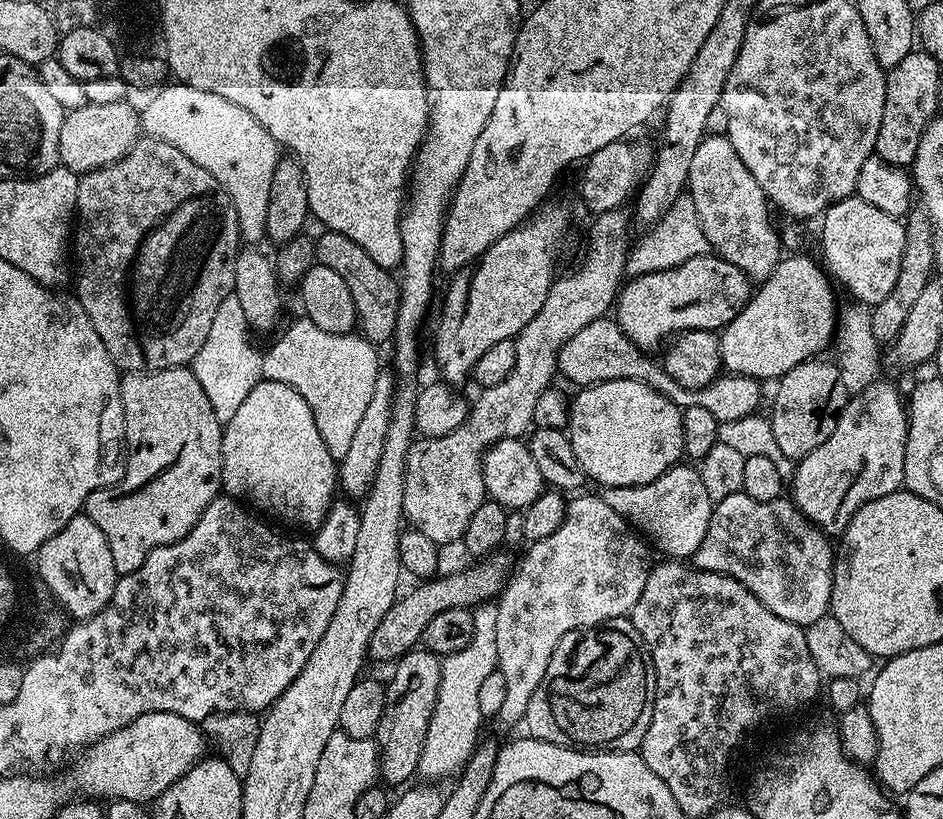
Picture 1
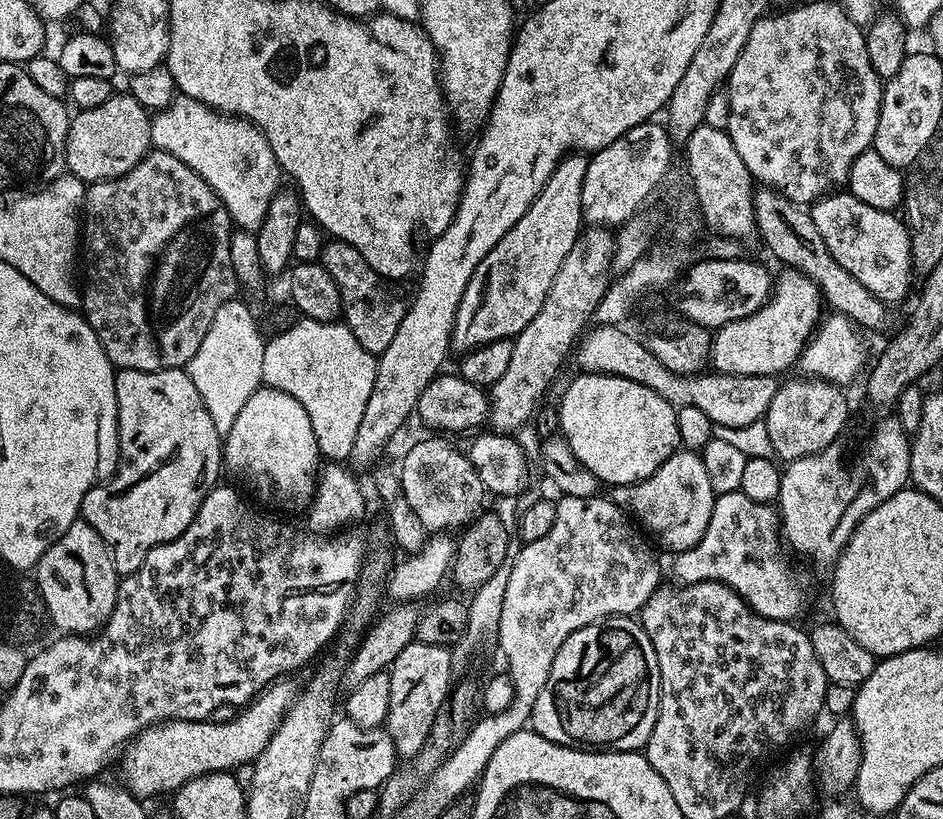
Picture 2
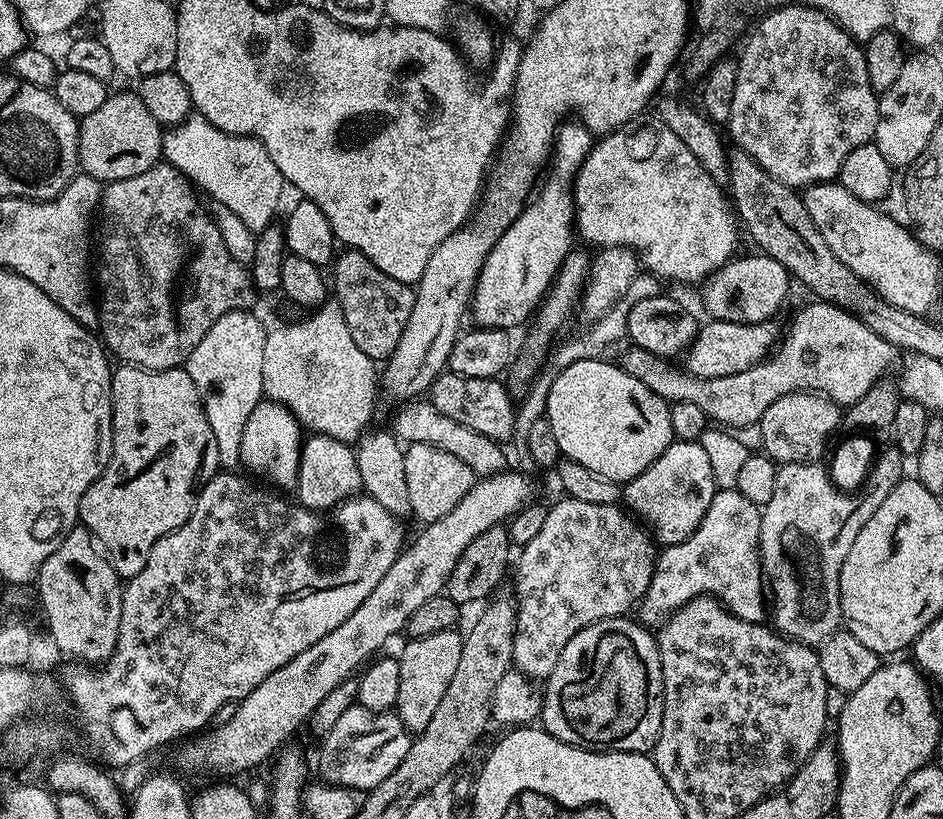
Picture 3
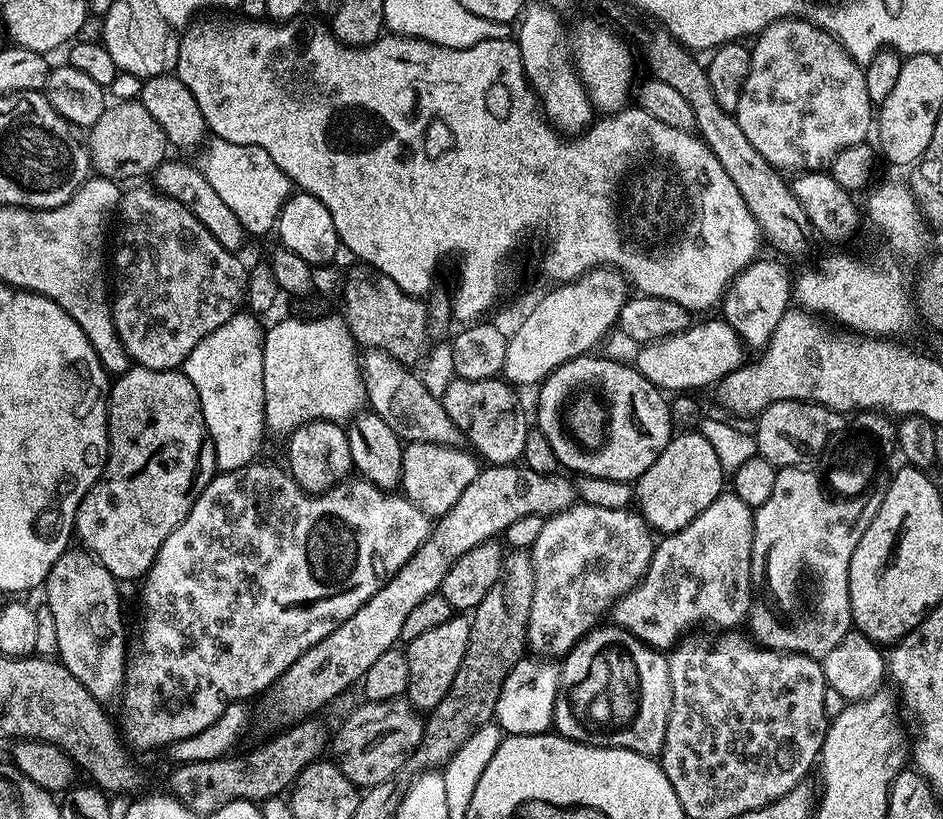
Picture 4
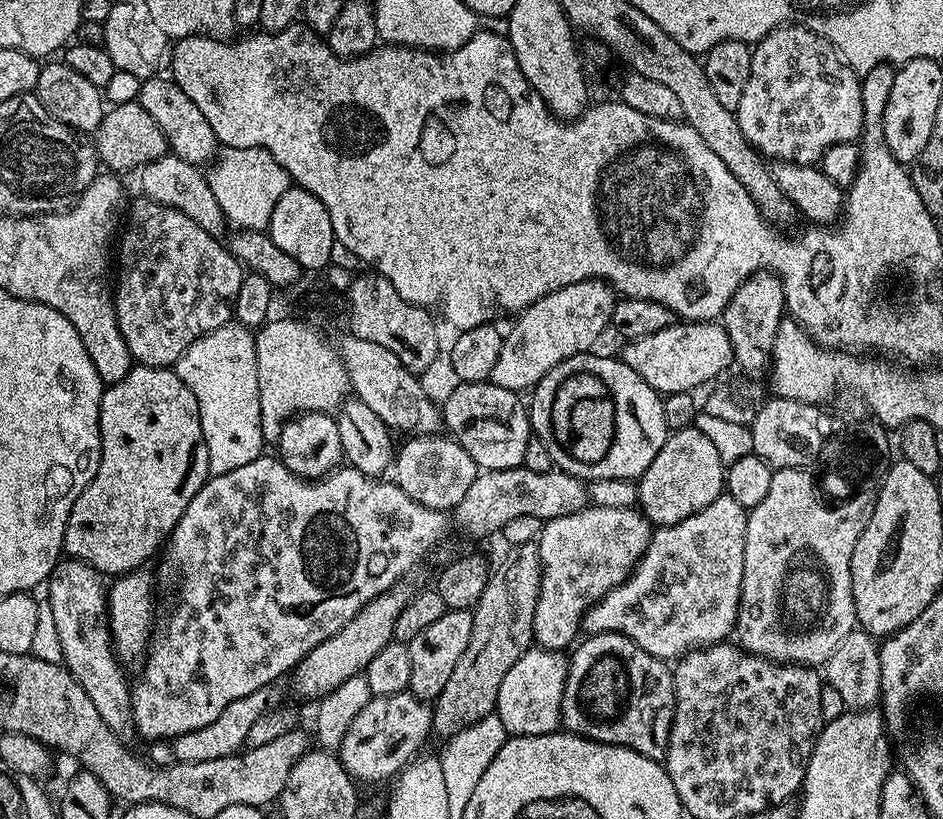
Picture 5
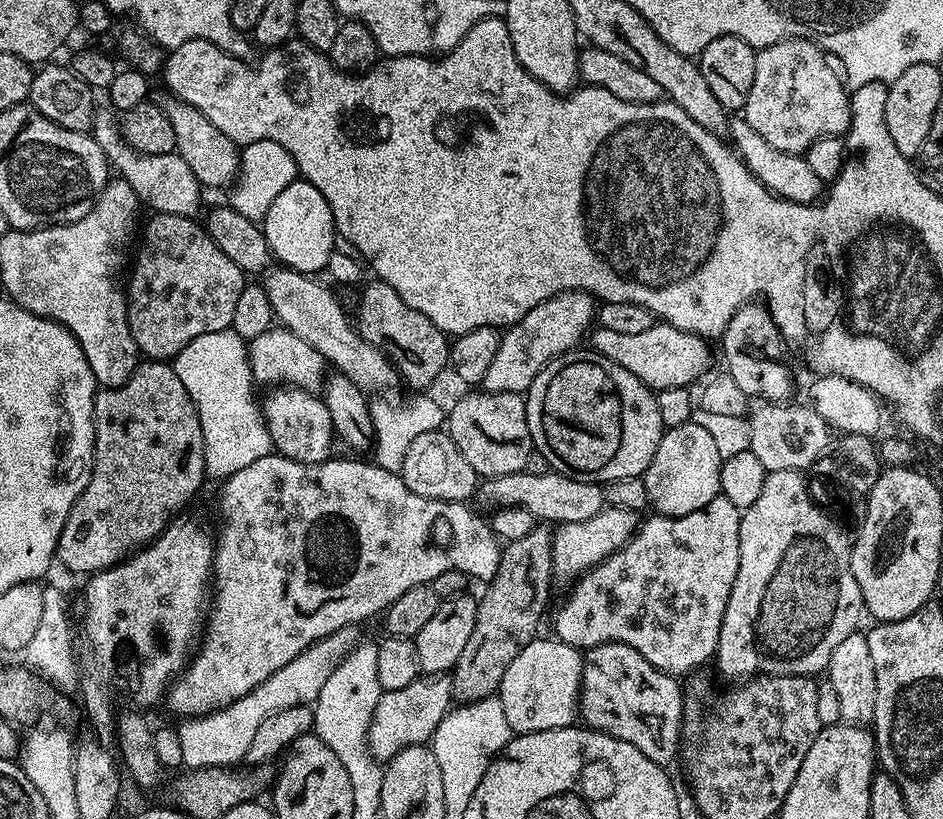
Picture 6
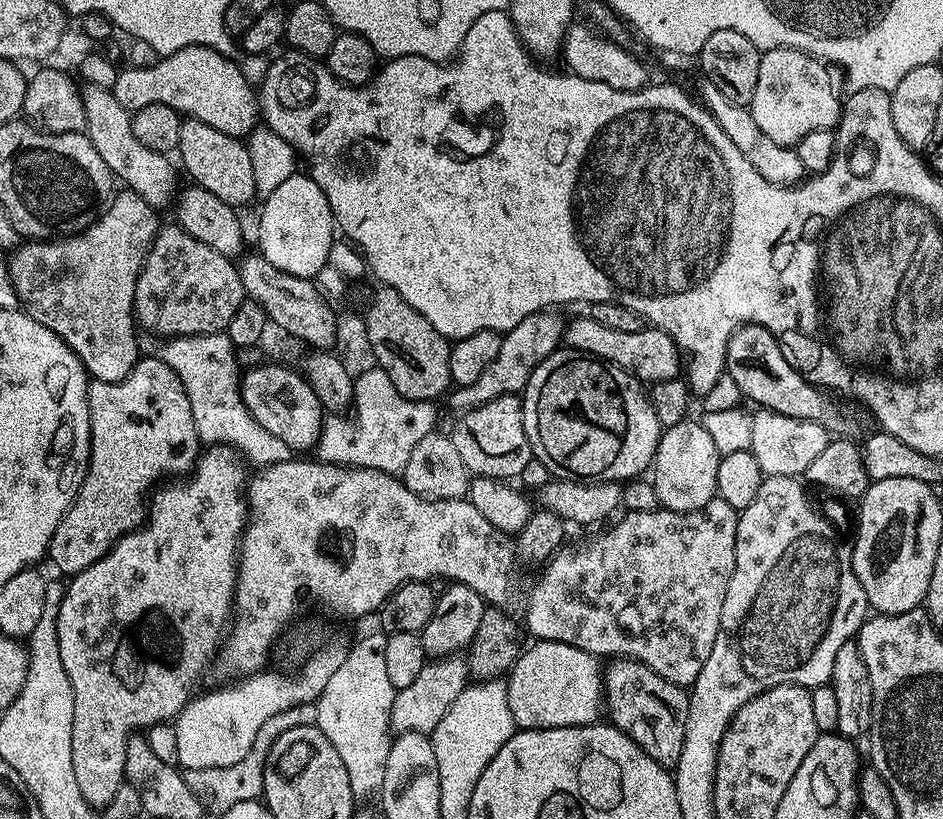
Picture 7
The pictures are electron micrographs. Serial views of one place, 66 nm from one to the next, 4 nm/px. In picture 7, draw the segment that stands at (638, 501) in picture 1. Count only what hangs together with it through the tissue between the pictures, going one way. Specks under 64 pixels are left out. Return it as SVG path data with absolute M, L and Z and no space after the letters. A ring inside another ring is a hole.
M685 418L676 426L665 429L660 435L659 446L656 448L652 463L652 475L654 476L651 475L650 481L655 488L658 503L665 511L698 512L716 496L718 462L721 454L701 421L692 419Z

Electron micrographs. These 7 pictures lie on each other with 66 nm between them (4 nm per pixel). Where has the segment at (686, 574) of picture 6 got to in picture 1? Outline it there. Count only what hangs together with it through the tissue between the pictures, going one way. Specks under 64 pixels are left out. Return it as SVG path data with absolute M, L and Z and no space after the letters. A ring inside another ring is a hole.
M745 492L730 494L729 497L722 498L714 504L712 509L712 517L709 520L709 529L706 530L706 536L702 540L702 544L698 546L698 550L694 555L695 567L706 570L707 572L717 572L718 574L726 574L730 578L734 578L738 582L742 582L742 586L746 586L746 590L750 590L758 598L758 602L762 602L762 606L766 606L766 610L770 610L774 614L778 614L778 618L786 618L786 622L794 622L799 628L809 628L814 622L818 622L818 618L829 615L832 606L832 565L834 563L834 544L831 539L816 524L810 524L802 515L791 499L781 498L779 500L771 500L770 502L758 502L754 498L750 498Z

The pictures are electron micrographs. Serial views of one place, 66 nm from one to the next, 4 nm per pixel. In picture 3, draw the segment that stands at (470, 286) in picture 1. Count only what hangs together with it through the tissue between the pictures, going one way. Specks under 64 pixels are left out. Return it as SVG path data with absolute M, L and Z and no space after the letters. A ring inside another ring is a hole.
M572 118L561 123L556 129L556 139L554 147L550 153L550 168L552 173L548 176L548 181L544 185L539 185L531 202L525 203L520 217L511 224L498 238L498 242L490 250L486 262L476 279L476 288L472 292L472 303L470 305L470 316L476 319L475 323L481 328L503 328L512 330L515 324L520 324L524 319L531 317L539 309L547 291L552 286L558 270L564 264L568 253L573 251L572 236L574 240L574 225L576 222L576 198L574 195L574 185L576 176L580 172L582 162L590 154L594 143L593 133L589 132L585 124L579 119Z

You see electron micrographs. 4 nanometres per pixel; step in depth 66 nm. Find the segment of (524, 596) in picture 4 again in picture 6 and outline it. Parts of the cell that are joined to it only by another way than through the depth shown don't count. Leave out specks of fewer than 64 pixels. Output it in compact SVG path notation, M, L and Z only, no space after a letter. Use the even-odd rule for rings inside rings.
M538 526L530 534L503 545L496 576L479 597L474 631L450 673L452 695L460 704L484 700L497 695L502 676L522 649L537 639L536 627L548 604L548 587L552 584L552 532Z

